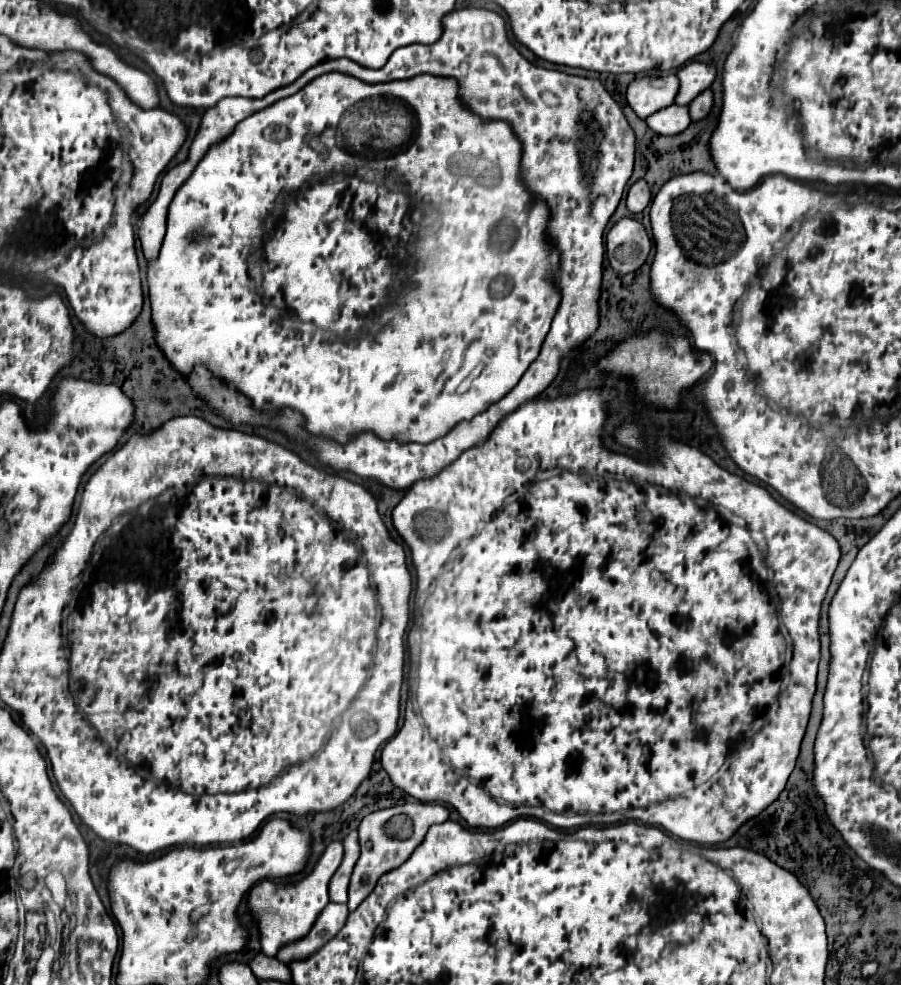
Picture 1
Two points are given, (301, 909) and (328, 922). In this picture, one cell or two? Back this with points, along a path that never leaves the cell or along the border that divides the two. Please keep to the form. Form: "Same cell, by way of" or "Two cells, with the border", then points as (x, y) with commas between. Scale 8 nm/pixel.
Two cells, with the border (277, 958), (279, 951), (283, 947), (307, 935), (315, 924), (315, 919), (319, 918), (319, 915), (331, 901)

